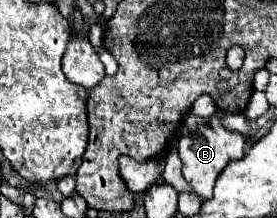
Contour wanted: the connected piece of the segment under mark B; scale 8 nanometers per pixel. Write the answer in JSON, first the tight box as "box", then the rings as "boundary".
{"box":[177,118,245,200],"boundary":[[[209,118],[195,132],[189,132],[179,138],[177,154],[183,160],[183,176],[189,182],[191,190],[197,192],[203,200],[211,200],[215,180],[223,172],[223,168],[231,160],[239,160],[245,156],[245,138],[239,132],[225,130],[217,118]]]}

